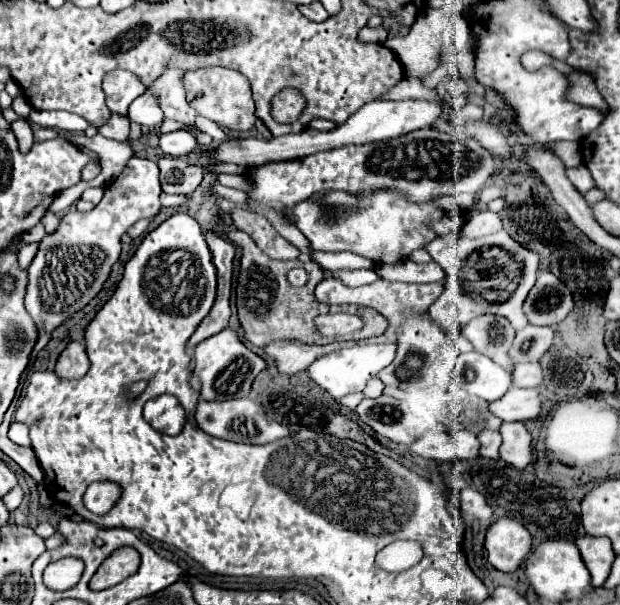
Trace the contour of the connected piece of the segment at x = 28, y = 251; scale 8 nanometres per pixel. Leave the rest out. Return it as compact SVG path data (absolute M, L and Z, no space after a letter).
M35 242L35 244L23 244L23 246L21 246L21 250L19 250L19 258L17 258L21 270L27 268L27 266L31 264L35 252L37 252L37 242Z

